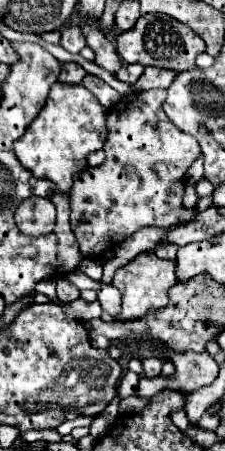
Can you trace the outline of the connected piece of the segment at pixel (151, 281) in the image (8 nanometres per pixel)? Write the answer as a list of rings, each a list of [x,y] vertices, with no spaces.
[[[139,255],[127,265],[119,267],[113,285],[121,291],[121,313],[115,319],[139,319],[145,317],[149,311],[163,309],[169,303],[167,291],[177,283],[175,277],[175,263],[163,261],[157,255]]]

